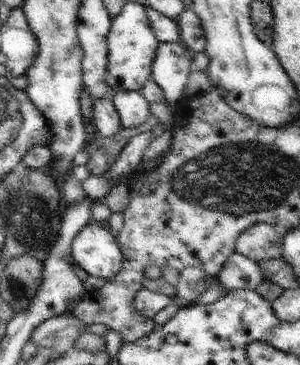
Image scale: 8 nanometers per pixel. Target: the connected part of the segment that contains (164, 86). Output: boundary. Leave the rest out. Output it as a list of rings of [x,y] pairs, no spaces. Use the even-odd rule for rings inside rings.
[[[178,43],[159,44],[149,80],[154,80],[160,86],[164,94],[164,100],[173,108],[176,107],[178,100],[183,97],[188,78],[190,78],[190,74],[194,69],[193,65],[193,53],[187,47]]]

